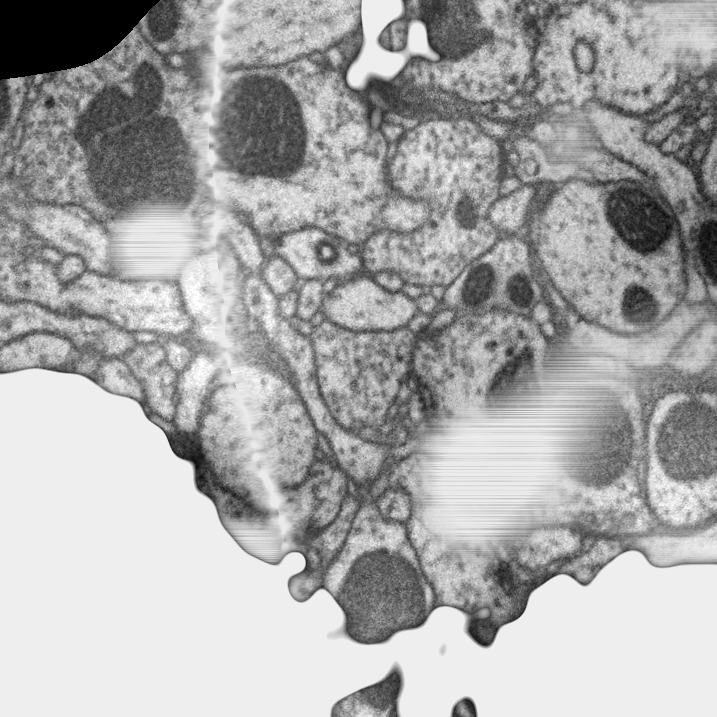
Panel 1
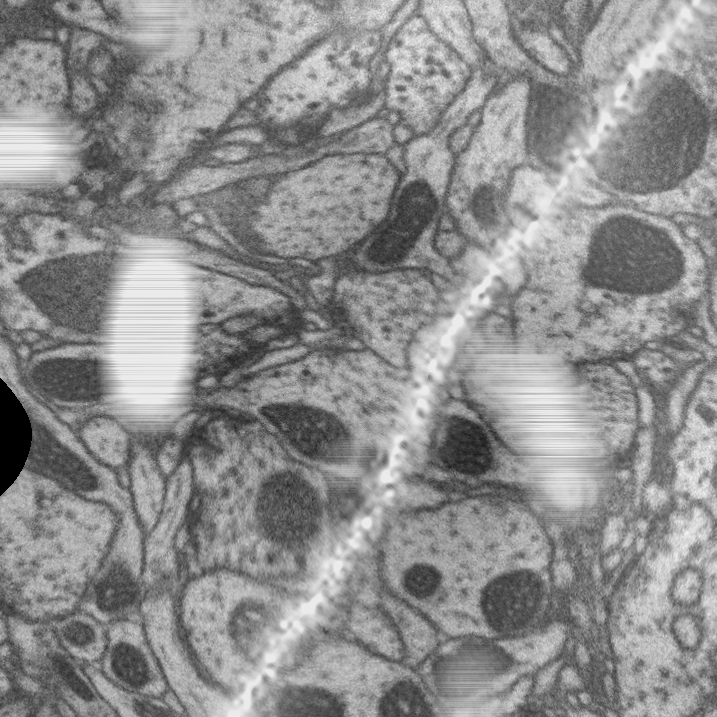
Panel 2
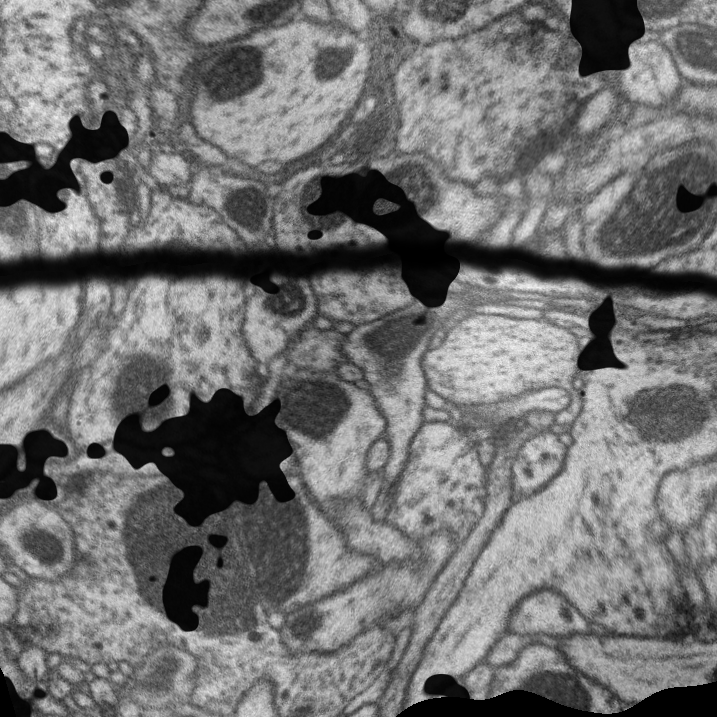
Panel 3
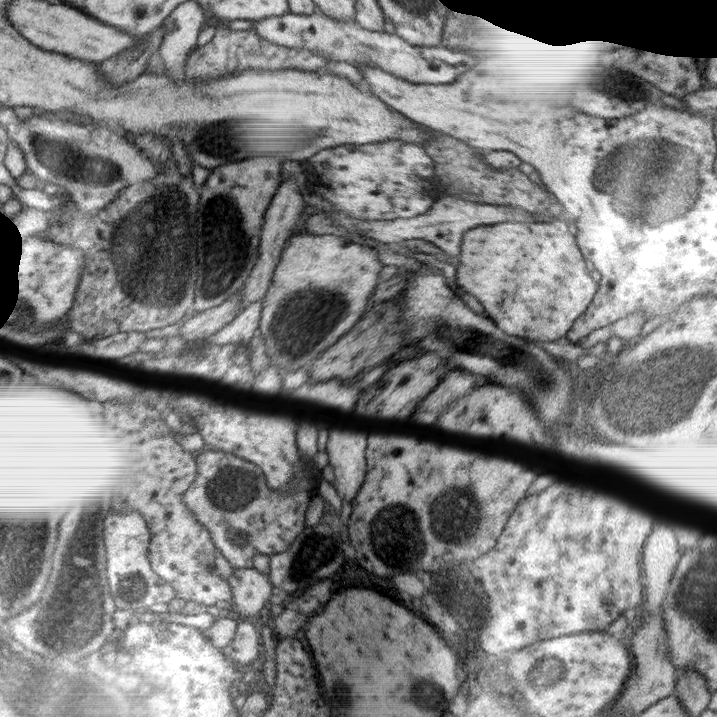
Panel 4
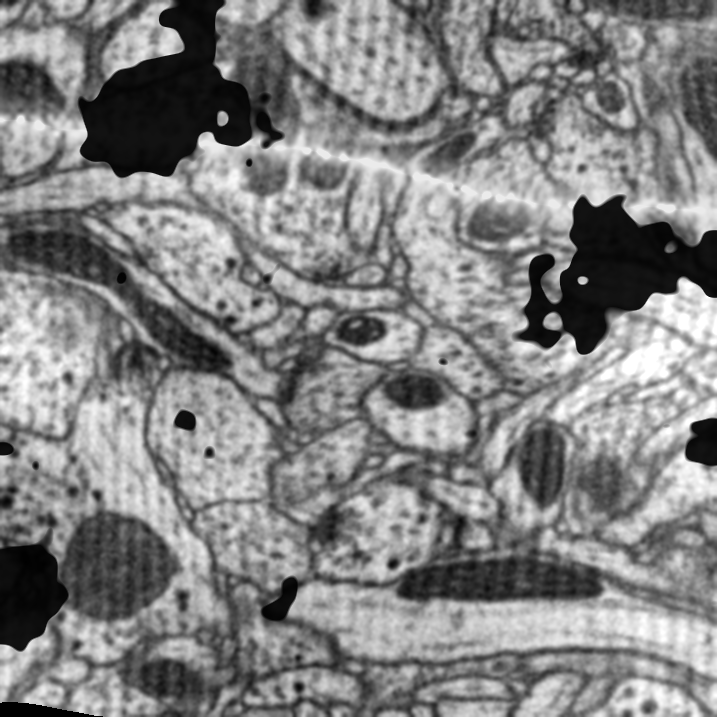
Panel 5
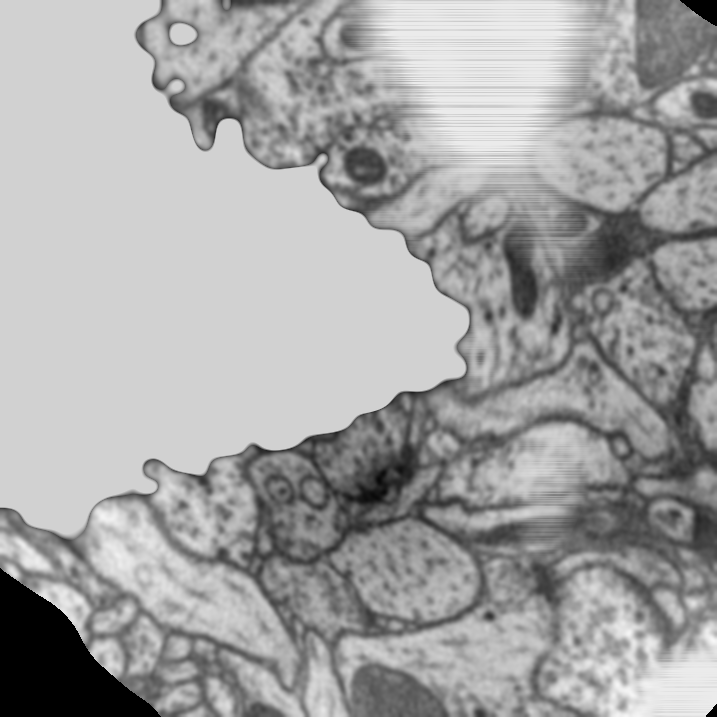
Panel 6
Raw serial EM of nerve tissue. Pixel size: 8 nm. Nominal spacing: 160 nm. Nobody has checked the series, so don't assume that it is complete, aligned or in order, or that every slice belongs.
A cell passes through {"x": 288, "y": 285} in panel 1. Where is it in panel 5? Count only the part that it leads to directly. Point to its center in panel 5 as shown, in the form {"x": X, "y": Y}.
{"x": 327, "y": 390}

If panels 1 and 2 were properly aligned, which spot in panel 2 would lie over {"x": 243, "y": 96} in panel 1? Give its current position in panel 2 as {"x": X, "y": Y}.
{"x": 669, "y": 249}

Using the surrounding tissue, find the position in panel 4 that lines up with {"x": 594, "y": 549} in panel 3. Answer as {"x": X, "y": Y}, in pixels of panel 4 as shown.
{"x": 504, "y": 102}

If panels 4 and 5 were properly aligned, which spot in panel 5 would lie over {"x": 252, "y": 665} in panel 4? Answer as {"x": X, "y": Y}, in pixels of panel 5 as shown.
{"x": 513, "y": 46}

